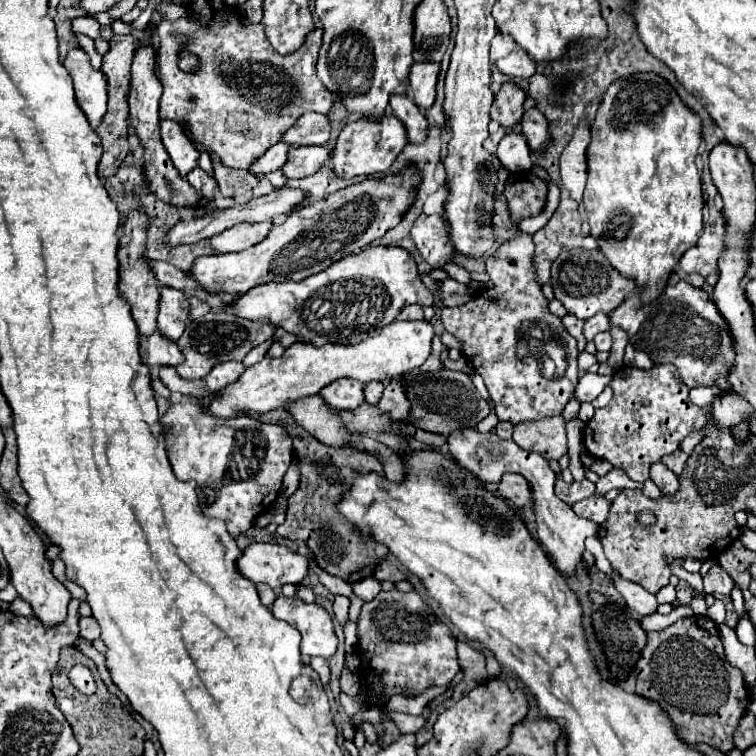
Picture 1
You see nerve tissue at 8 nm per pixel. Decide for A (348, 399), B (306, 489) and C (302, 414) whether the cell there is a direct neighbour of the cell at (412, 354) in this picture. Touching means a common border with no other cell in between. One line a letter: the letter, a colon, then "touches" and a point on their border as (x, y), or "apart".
A: touches (342, 377)
B: touches (267, 411)
C: touches (299, 399)

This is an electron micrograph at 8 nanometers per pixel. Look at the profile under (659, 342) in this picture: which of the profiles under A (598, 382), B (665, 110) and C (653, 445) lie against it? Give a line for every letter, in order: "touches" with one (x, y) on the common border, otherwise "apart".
A: apart
B: touches (651, 301)
C: touches (677, 372)

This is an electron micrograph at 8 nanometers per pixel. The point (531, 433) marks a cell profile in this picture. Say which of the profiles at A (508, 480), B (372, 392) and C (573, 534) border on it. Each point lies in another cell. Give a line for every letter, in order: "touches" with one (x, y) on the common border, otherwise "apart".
A: apart
B: apart
C: touches (527, 449)

